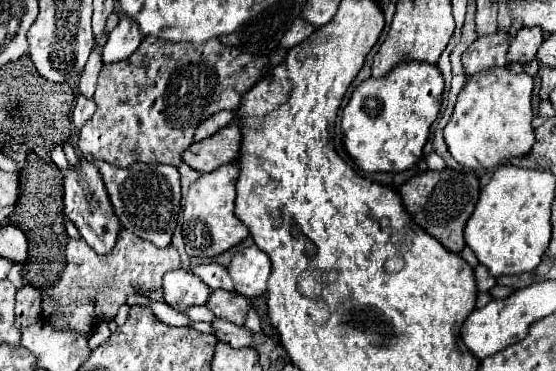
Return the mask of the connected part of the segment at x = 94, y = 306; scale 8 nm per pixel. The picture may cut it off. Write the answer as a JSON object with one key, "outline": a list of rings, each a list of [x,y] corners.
{"outline":[[[125,229],[111,255],[97,255],[87,243],[83,243],[83,239],[69,239],[65,255],[67,265],[59,281],[43,291],[43,317],[53,327],[71,327],[83,331],[87,337],[101,321],[111,321],[117,309],[127,303],[127,297],[137,293],[133,285],[147,291],[161,289],[163,275],[181,267],[179,253],[173,245],[159,249]]]}

